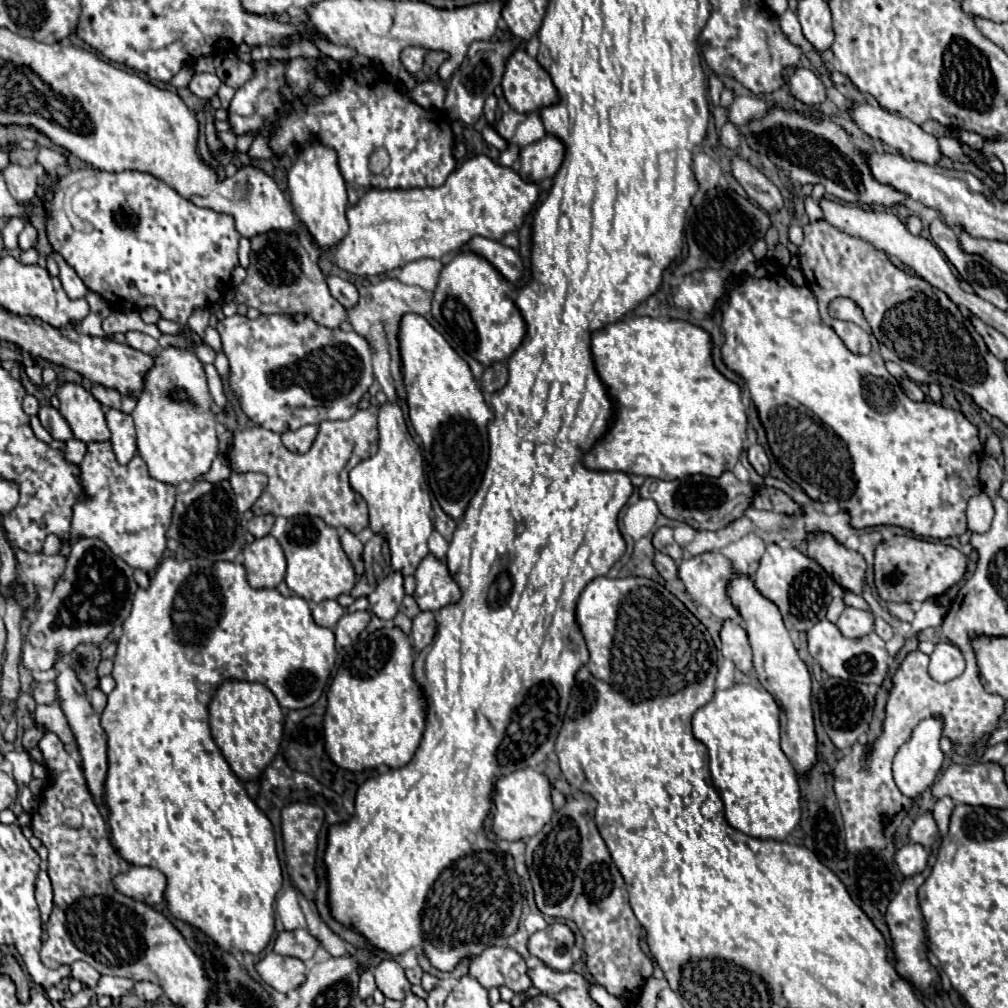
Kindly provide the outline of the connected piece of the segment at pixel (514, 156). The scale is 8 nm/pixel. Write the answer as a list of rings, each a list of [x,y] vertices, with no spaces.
[[[510,143],[510,147],[500,155],[500,159],[498,159],[498,163],[502,165],[502,167],[514,167],[516,165],[516,161],[518,161],[518,147],[516,145],[512,145]]]

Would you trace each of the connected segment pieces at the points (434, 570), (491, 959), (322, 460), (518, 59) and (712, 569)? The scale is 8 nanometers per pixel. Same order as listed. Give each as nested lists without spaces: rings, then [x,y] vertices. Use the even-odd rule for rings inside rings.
[[[428,555],[416,569],[416,591],[414,599],[422,611],[440,611],[460,601],[460,587],[448,573],[446,563]]]
[[[490,945],[480,955],[470,957],[470,975],[486,989],[506,985],[514,993],[524,993],[532,985],[524,975],[526,969],[524,959],[510,947]]]
[[[370,405],[368,409],[358,411],[348,421],[322,421],[318,425],[318,437],[312,449],[304,455],[288,451],[278,433],[272,433],[264,427],[248,427],[232,431],[232,449],[228,451],[228,465],[232,473],[262,473],[268,477],[268,485],[262,495],[252,505],[254,515],[274,513],[276,517],[294,517],[294,515],[314,515],[324,519],[332,527],[346,527],[352,533],[360,533],[368,527],[368,507],[366,501],[354,493],[348,483],[346,473],[360,463],[366,453],[376,449],[378,431],[378,407]]]
[[[516,49],[508,57],[502,89],[510,107],[520,113],[540,111],[544,105],[558,101],[550,75],[538,65],[536,59],[530,59],[524,49]]]
[[[702,553],[684,559],[678,567],[678,575],[688,595],[698,605],[706,605],[722,621],[738,617],[738,611],[726,597],[732,573],[732,561],[720,553]]]

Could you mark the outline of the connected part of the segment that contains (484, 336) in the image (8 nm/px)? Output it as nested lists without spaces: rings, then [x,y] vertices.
[[[456,253],[440,271],[438,287],[432,299],[432,317],[440,323],[444,333],[452,339],[454,345],[460,345],[470,357],[474,357],[484,367],[490,367],[496,361],[508,361],[512,351],[516,351],[526,335],[526,323],[520,315],[518,307],[506,295],[508,283],[500,277],[500,273],[476,253]]]

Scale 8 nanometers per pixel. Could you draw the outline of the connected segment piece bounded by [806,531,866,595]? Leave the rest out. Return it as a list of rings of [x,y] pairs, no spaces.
[[[812,531],[806,537],[808,555],[828,571],[838,585],[856,595],[862,593],[866,561],[860,553],[846,549],[834,535]]]

